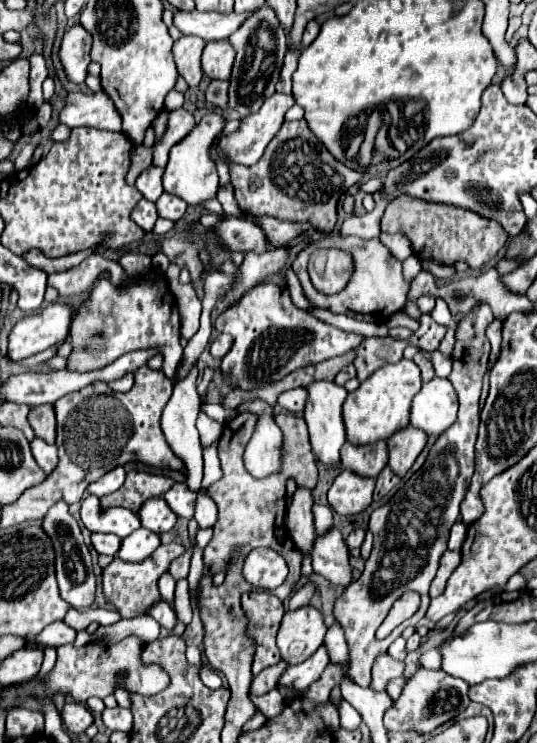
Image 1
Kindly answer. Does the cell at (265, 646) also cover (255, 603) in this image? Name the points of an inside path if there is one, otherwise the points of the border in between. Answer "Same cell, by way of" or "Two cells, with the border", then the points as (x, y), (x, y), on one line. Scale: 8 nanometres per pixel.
Same cell, by way of (256, 627)

